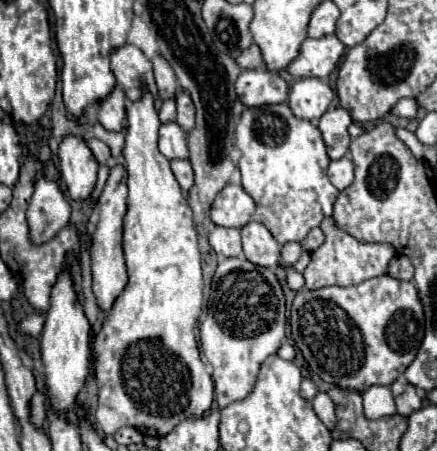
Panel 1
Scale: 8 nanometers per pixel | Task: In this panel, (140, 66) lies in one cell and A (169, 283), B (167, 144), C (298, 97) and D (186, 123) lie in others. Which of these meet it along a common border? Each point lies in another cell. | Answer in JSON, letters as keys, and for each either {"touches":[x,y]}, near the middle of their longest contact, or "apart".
{"A":{"touches":[138,98]},"B":"apart","C":"apart","D":"apart"}

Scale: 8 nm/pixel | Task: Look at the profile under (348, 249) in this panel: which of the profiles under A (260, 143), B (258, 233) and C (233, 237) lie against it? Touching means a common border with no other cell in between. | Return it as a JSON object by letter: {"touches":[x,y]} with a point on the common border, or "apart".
{"A":{"touches":[323,219]},"B":"apart","C":"apart"}

